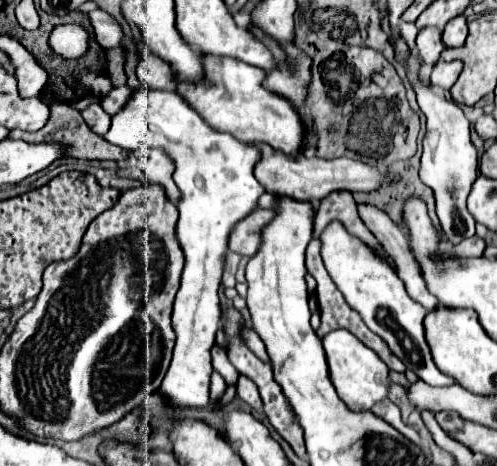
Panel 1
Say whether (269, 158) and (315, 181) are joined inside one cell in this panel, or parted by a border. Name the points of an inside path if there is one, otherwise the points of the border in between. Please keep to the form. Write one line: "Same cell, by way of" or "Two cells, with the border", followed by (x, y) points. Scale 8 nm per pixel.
Same cell, by way of (302, 181)

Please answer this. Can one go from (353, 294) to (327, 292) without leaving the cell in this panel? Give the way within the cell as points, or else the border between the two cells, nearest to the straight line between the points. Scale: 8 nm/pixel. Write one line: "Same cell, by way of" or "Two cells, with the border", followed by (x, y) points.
Two cells, with the border (324, 265), (333, 283), (342, 293), (343, 299), (346, 300), (352, 310), (358, 312), (363, 320)

